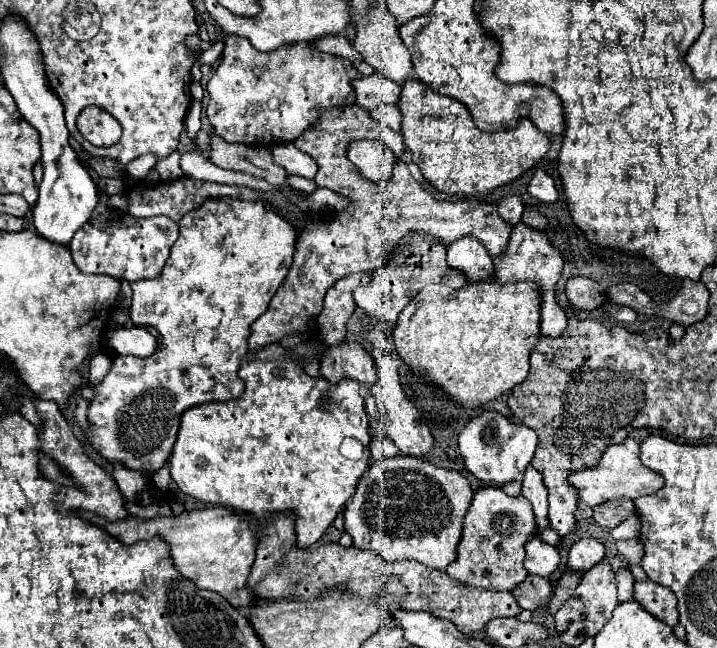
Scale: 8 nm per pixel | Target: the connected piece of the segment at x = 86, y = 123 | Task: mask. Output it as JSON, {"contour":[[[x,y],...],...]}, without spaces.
{"contour":[[[87,107],[87,111],[79,115],[79,131],[89,143],[99,147],[107,147],[119,139],[119,125],[111,115],[99,111],[99,107]]]}

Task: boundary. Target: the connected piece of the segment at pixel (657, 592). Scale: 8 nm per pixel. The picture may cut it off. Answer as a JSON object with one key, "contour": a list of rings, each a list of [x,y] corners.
{"contour":[[[651,579],[635,581],[633,601],[637,601],[645,611],[649,611],[655,619],[667,623],[669,627],[675,627],[679,623],[675,593],[663,585],[653,583]]]}

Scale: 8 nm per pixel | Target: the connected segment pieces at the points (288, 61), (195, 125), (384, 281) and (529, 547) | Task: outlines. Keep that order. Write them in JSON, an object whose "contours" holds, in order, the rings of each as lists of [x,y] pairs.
{"contours":[[[[227,37],[223,39],[223,59],[215,69],[213,77],[207,83],[209,105],[207,117],[215,127],[217,135],[221,135],[227,143],[255,143],[255,145],[275,145],[275,143],[291,143],[295,141],[307,127],[315,125],[321,113],[329,107],[341,107],[355,103],[353,81],[361,77],[355,65],[343,57],[323,53],[315,49],[311,41],[303,43],[287,43],[277,47],[275,51],[255,51],[247,39]]],[[[193,100],[185,117],[185,127],[190,139],[194,139],[201,127],[202,102]]],[[[423,233],[407,235],[407,245],[397,251],[391,261],[377,269],[369,281],[369,285],[355,289],[355,303],[371,317],[377,317],[389,325],[395,325],[399,313],[403,307],[427,285],[427,283],[445,283],[451,289],[461,289],[463,279],[459,275],[453,275],[453,271],[445,263],[445,245],[441,245],[437,239],[427,237]]],[[[535,535],[533,539],[529,539],[525,543],[525,553],[527,553],[525,569],[531,575],[549,577],[559,565],[559,551],[557,551],[557,547],[541,541],[539,535]]]]}

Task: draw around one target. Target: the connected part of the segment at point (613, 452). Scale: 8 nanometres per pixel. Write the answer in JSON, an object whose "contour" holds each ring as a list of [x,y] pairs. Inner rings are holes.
{"contour":[[[627,437],[623,443],[607,447],[603,451],[601,459],[597,461],[597,465],[571,473],[567,477],[567,483],[577,489],[577,497],[581,503],[595,507],[595,505],[601,505],[601,503],[605,503],[609,499],[617,499],[617,497],[637,499],[639,495],[651,495],[651,493],[659,491],[659,487],[663,487],[663,477],[647,471],[639,463],[639,441]]]}

